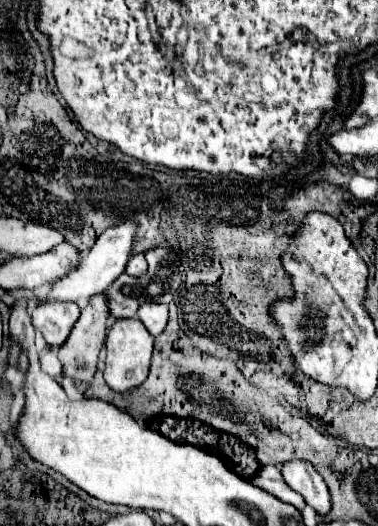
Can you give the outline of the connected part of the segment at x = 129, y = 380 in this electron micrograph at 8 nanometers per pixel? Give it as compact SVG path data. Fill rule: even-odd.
M114 319L106 337L106 367L104 367L106 383L118 393L138 387L148 377L152 347L154 337L148 333L148 329L140 319Z

